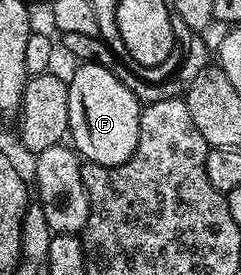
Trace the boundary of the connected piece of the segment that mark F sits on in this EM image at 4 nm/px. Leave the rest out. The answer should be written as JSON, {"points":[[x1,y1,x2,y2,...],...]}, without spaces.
{"points":[[83,63,79,65,80,69,76,71,67,81,67,94,69,95,69,141,80,158,92,161,98,165,120,165,129,160,133,155,133,151,137,147,137,139,139,138,139,114,141,112,141,101,138,101,136,90,130,89,117,77,109,72,105,67,92,63]]}

